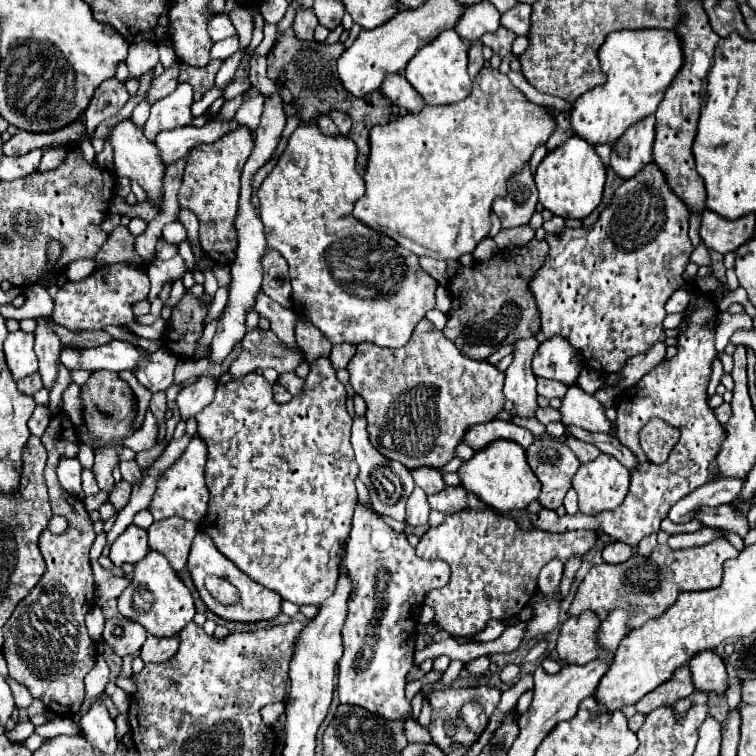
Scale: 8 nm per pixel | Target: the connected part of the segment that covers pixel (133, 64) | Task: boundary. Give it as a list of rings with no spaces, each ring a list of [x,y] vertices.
[[[142,40],[140,44],[130,44],[126,66],[130,76],[142,76],[150,72],[158,64],[158,46],[149,40]]]

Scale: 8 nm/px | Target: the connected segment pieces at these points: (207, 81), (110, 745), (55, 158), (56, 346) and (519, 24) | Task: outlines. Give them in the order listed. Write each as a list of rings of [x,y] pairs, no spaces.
[[[208,64],[206,68],[192,68],[192,66],[182,66],[180,68],[180,82],[190,82],[194,88],[194,100],[198,102],[204,92],[208,92],[214,86],[214,72],[218,70],[218,66]]]
[[[96,700],[88,708],[88,712],[80,720],[80,726],[82,726],[84,738],[96,750],[100,750],[104,754],[114,754],[116,752],[116,746],[118,746],[118,742],[114,740],[116,726],[114,726],[114,720],[110,718],[108,708],[102,700]]]
[[[64,146],[44,150],[42,160],[40,160],[40,166],[38,166],[38,172],[48,172],[48,170],[60,166],[60,164],[64,162],[64,158],[66,158],[66,152],[68,152],[68,150],[66,150]]]
[[[36,318],[36,354],[38,354],[38,362],[40,362],[40,374],[42,374],[42,382],[44,386],[50,390],[54,386],[56,380],[56,366],[58,366],[58,354],[60,354],[60,338],[58,334],[48,328],[46,318]]]
[[[516,4],[508,12],[500,16],[500,24],[508,30],[512,30],[516,36],[526,36],[528,34],[528,24],[530,24],[530,14],[532,8],[528,4]]]

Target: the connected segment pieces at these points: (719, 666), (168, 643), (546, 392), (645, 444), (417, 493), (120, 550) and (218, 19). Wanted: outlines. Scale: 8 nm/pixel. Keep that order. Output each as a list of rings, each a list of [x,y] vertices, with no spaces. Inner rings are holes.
[[[702,652],[700,656],[696,656],[696,660],[692,660],[692,664],[688,664],[688,668],[698,690],[716,696],[722,696],[726,692],[728,686],[726,666],[724,660],[714,652]]]
[[[148,636],[140,650],[140,658],[144,660],[144,664],[166,662],[176,654],[176,648],[178,648],[178,636],[168,640],[160,640],[158,636]]]
[[[538,380],[538,394],[544,398],[562,398],[566,390],[568,388],[564,388],[564,384],[556,384],[556,380]]]
[[[650,420],[640,432],[640,444],[653,463],[662,464],[679,440],[680,430],[666,426],[662,420]]]
[[[414,488],[412,496],[406,502],[406,524],[412,528],[428,524],[428,516],[430,516],[430,506],[426,502],[426,494],[422,488]]]
[[[134,524],[126,528],[110,546],[110,560],[114,566],[122,564],[136,564],[148,554],[148,534],[142,528],[136,528]]]
[[[226,14],[212,16],[212,20],[208,24],[208,32],[210,32],[210,38],[214,42],[226,40],[226,38],[230,38],[230,36],[236,34],[236,30],[234,30],[234,26],[232,26],[232,22],[230,22],[230,18]]]

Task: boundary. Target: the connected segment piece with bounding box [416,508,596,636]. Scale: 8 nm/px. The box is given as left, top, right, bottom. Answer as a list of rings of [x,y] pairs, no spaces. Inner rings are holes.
[[[466,508],[452,516],[446,516],[444,524],[440,524],[436,528],[428,528],[416,546],[416,556],[418,558],[440,558],[440,560],[448,562],[448,566],[452,570],[450,584],[446,584],[440,590],[432,590],[426,596],[426,604],[432,606],[436,612],[434,622],[438,626],[442,626],[446,632],[450,632],[452,636],[472,636],[472,634],[480,632],[486,626],[486,622],[492,618],[510,620],[510,618],[518,616],[520,610],[524,606],[528,606],[528,602],[536,594],[536,576],[538,576],[540,568],[548,560],[552,560],[552,556],[566,562],[572,554],[590,552],[590,548],[594,548],[594,544],[596,544],[596,534],[592,530],[574,530],[574,532],[560,532],[560,534],[552,534],[552,532],[544,532],[544,530],[522,532],[512,518],[498,516],[498,514],[490,512],[488,508],[484,508],[484,510]]]

